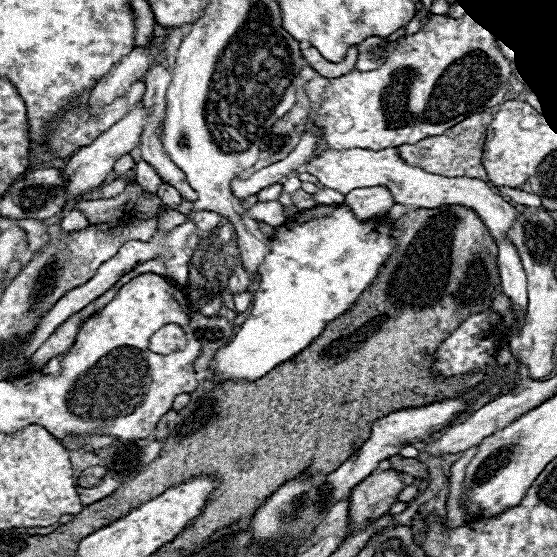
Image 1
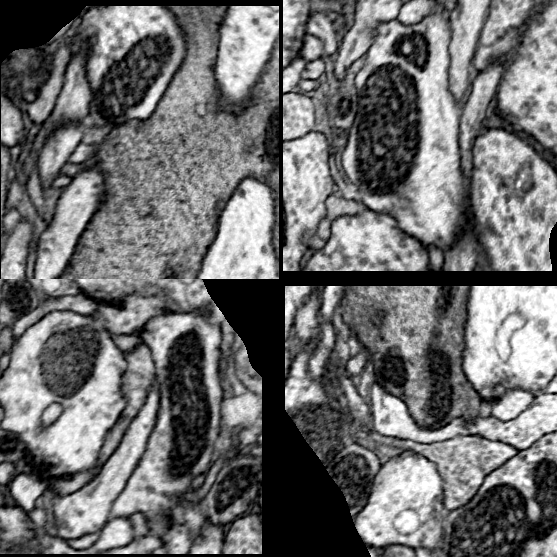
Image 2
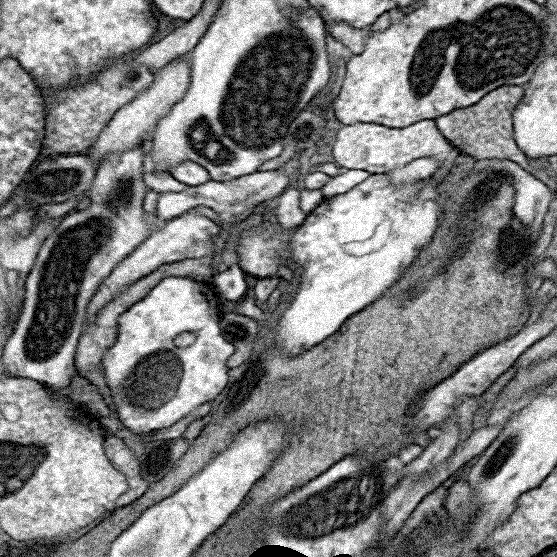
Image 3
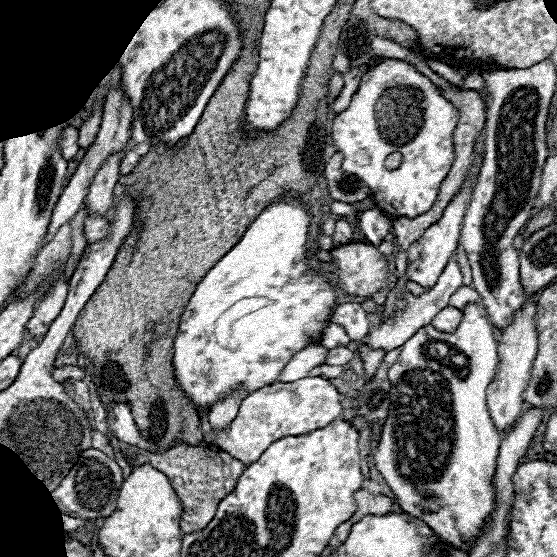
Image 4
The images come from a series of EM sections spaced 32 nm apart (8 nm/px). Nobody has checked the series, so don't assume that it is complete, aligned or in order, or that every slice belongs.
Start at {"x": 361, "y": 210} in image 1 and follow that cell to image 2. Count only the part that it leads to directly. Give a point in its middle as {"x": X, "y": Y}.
{"x": 506, "y": 408}

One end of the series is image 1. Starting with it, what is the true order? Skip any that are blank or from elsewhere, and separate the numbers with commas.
1, 2, 3, 4

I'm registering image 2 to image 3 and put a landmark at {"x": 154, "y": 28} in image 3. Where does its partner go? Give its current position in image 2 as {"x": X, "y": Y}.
{"x": 498, "y": 112}

